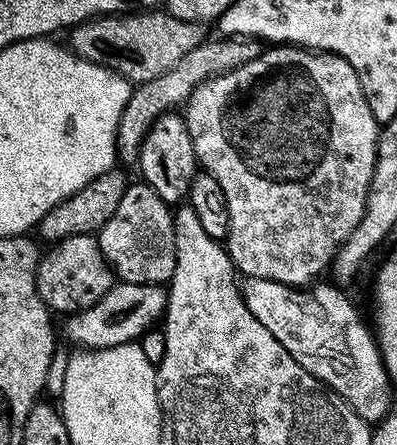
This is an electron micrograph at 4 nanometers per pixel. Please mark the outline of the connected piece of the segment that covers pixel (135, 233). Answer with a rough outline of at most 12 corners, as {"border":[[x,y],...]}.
{"border":[[130,184],[96,234],[118,282],[165,285],[174,210]]}

